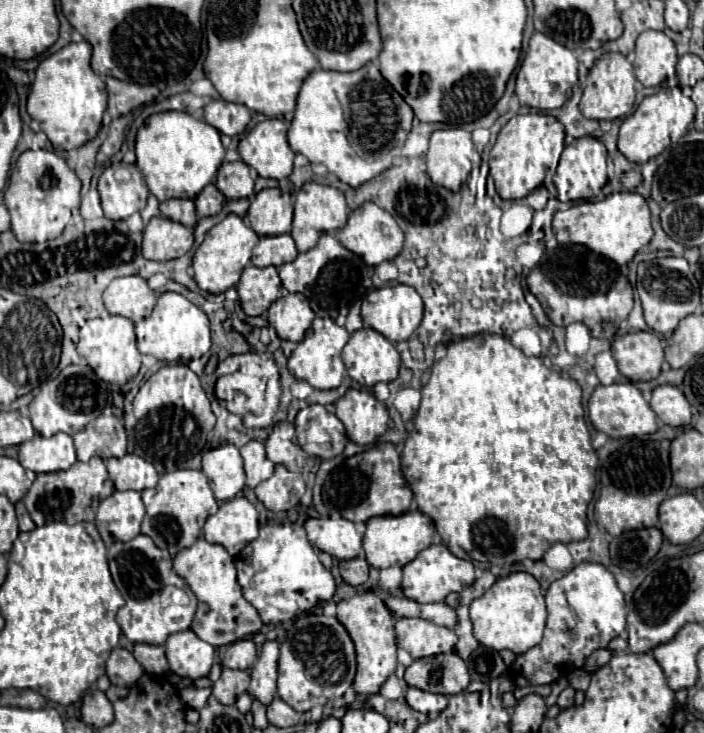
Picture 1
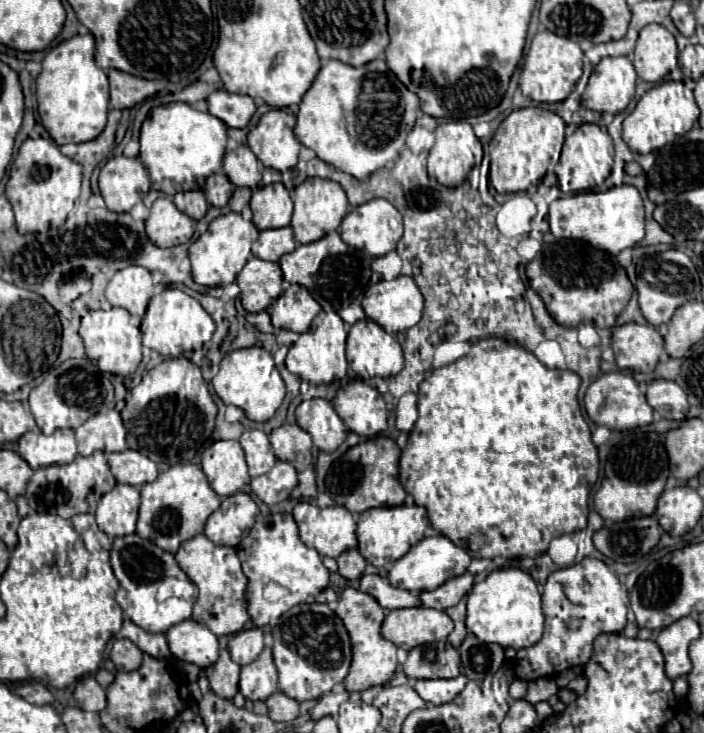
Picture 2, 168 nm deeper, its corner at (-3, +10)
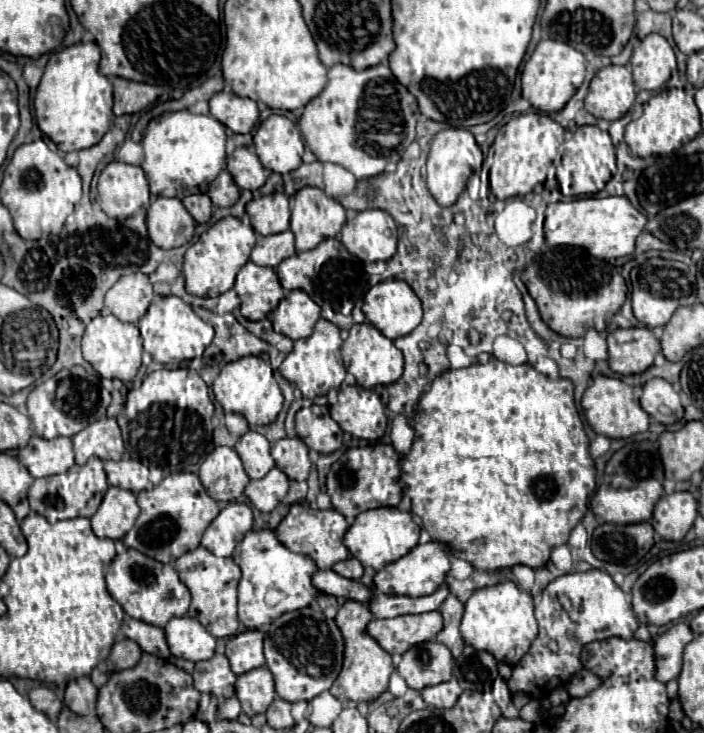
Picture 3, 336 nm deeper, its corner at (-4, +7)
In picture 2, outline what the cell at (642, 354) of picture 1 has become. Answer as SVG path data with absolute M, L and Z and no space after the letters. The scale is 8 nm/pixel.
M623 324L613 328L613 352L619 368L653 372L663 352L663 338L651 324Z

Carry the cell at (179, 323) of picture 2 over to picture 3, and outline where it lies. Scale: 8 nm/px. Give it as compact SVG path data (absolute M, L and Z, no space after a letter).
M156 295L154 301L150 303L146 315L140 319L138 329L140 329L142 341L144 341L144 351L148 351L154 361L164 363L164 365L190 361L190 359L202 355L204 349L214 339L214 327L204 323L192 311L192 307L176 295L168 295L168 297Z

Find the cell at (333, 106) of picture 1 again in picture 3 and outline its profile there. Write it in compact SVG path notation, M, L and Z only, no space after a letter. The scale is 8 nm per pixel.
M380 63L364 71L354 71L348 65L334 65L328 71L328 85L304 107L304 113L298 119L298 127L306 145L322 163L338 163L356 179L368 179L384 173L388 165L400 161L404 149L416 139L418 115L420 111L416 105L416 97L394 79L390 67Z

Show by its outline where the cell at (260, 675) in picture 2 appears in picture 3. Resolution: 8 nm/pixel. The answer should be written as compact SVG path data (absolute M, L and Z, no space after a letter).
M268 667L252 669L250 673L242 673L236 679L236 697L242 703L242 711L248 717L256 713L264 713L268 705L274 701L274 675Z

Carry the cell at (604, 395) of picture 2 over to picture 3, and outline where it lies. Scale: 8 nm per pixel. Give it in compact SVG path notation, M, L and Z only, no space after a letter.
M604 375L594 377L594 383L584 391L582 409L590 427L596 433L606 435L610 439L626 439L636 433L642 433L648 429L650 421L650 415L640 407L640 401L634 397L632 387L620 381L618 377L604 377Z

